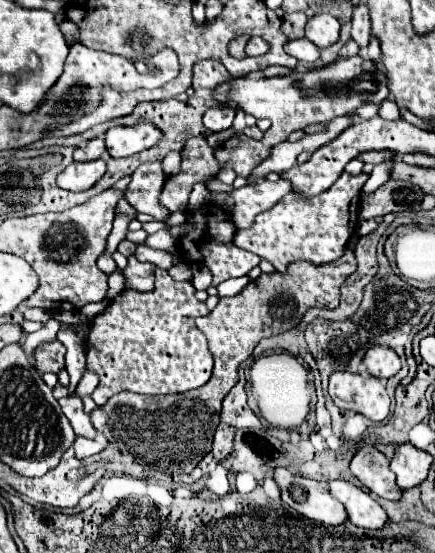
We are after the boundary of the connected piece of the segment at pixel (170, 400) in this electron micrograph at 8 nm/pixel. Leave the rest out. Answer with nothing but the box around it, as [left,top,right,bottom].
[91,237,357,474]

